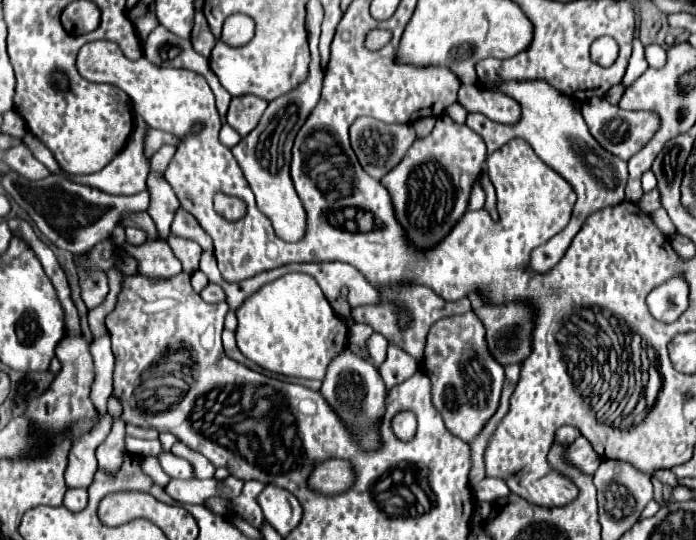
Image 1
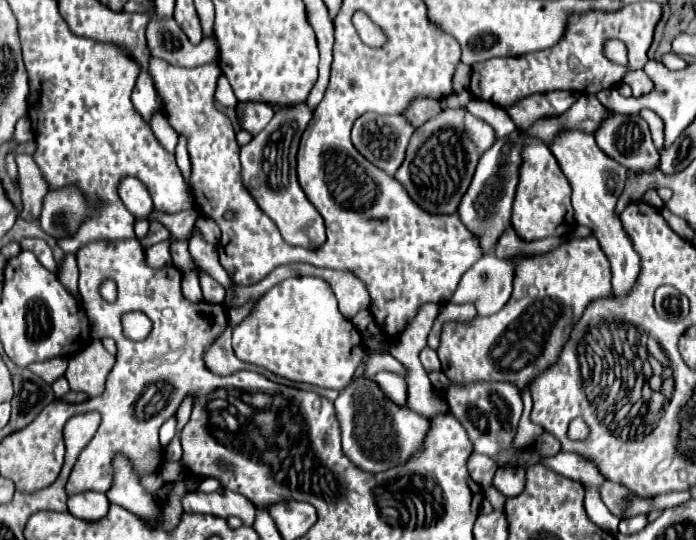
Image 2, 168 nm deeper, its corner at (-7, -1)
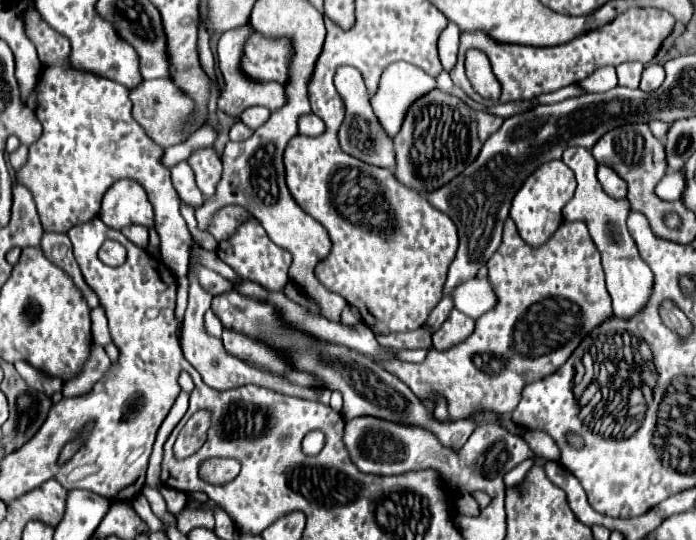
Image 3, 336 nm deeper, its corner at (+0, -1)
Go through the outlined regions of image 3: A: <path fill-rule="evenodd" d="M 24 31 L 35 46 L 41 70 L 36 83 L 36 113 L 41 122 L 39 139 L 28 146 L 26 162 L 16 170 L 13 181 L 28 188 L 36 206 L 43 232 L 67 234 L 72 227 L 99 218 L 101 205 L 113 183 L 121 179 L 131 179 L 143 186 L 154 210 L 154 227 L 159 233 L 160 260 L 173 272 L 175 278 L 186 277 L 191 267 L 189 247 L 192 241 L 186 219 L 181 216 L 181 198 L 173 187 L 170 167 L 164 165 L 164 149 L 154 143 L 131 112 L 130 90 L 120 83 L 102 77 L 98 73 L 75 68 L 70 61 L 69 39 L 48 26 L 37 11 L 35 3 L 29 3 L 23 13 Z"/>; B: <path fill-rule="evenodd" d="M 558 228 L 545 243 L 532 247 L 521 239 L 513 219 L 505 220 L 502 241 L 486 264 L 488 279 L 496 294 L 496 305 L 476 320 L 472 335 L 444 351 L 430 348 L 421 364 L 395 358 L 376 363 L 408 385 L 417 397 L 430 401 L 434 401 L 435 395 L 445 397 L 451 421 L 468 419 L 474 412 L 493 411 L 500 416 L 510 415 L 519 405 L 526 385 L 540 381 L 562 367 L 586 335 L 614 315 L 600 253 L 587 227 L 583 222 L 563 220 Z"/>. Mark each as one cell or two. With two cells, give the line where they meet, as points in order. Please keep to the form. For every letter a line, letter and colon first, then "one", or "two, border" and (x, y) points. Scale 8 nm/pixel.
A: one
B: one

